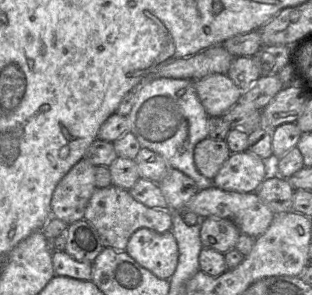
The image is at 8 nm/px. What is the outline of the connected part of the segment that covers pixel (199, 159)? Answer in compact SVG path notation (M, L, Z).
M207 137L195 146L194 162L203 176L214 180L231 154L225 140L214 140Z

